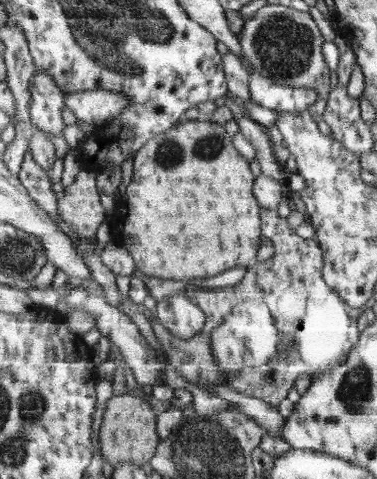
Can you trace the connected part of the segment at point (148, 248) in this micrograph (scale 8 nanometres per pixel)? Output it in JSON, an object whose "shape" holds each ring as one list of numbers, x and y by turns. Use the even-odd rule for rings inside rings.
{"shape":[[183,120,147,142,133,159,127,198,117,205,116,211,123,247,133,257,137,270,164,280,192,280,219,275,235,267,251,268,263,238,262,208,254,194,255,181,249,161,233,147,233,136,223,124]]}

